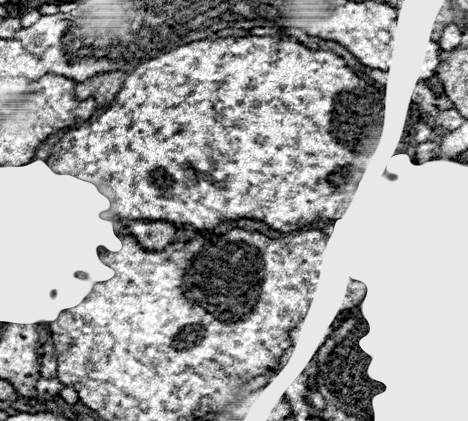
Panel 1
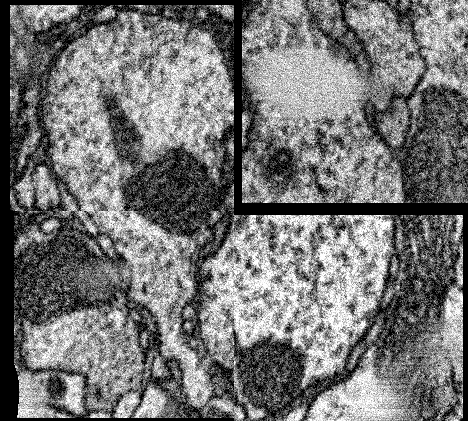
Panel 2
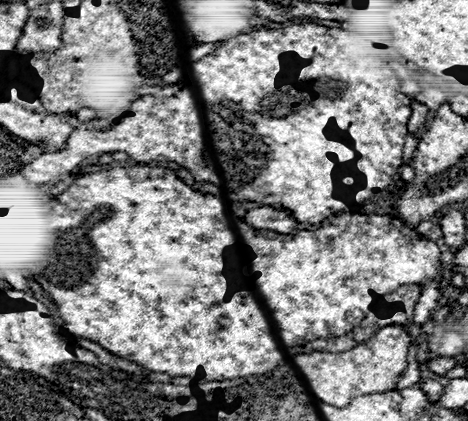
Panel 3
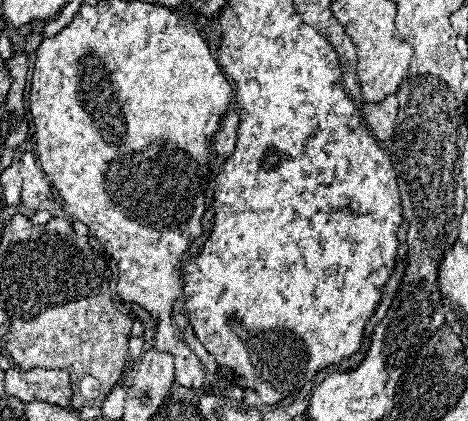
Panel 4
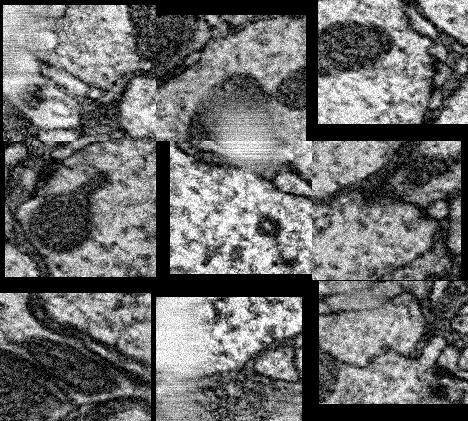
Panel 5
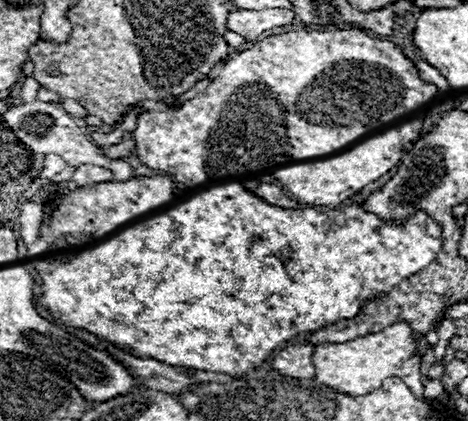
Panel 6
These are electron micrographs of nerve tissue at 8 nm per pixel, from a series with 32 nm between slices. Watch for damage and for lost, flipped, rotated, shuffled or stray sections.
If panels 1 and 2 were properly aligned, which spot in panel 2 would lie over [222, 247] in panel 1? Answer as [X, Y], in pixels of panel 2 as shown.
[204, 202]

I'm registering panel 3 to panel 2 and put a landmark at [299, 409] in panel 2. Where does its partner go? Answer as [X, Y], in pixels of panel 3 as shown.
[31, 288]

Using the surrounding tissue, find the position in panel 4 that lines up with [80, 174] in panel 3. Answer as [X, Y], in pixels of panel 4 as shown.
[194, 340]

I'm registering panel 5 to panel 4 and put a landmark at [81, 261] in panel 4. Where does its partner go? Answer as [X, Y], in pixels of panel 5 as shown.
[163, 52]

